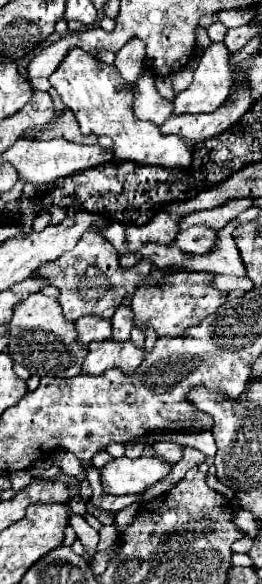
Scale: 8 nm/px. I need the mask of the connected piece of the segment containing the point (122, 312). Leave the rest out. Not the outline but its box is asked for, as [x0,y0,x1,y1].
[113,305,133,341]

